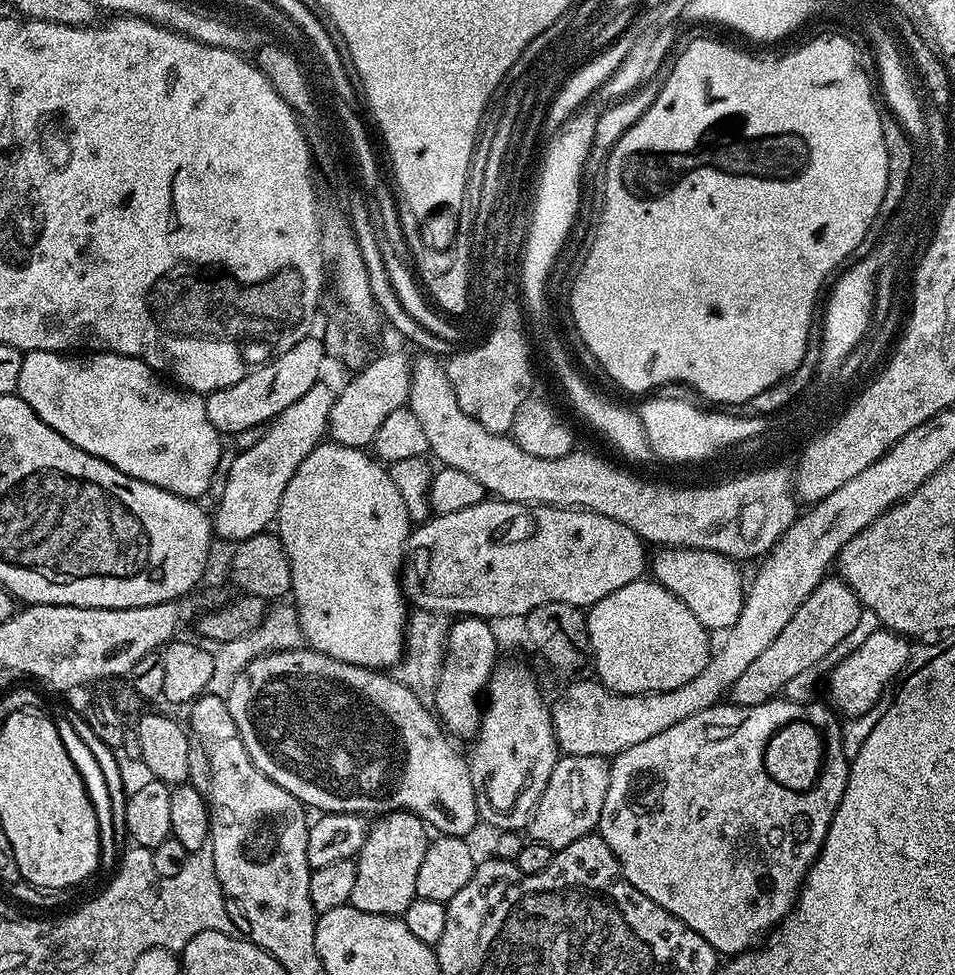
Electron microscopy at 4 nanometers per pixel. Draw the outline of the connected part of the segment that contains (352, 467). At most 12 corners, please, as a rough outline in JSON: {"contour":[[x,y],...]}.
{"contour":[[320,443],[278,535],[307,647],[399,665],[414,525],[381,461]]}

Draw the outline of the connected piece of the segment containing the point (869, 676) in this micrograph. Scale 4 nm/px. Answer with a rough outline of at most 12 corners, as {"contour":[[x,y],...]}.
{"contour":[[877,630],[835,661],[831,707],[848,718],[873,711],[909,667],[909,641]]}

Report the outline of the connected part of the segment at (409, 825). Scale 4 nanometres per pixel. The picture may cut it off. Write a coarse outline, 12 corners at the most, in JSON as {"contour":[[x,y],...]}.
{"contour":[[413,812],[371,825],[353,908],[399,917],[430,832]]}

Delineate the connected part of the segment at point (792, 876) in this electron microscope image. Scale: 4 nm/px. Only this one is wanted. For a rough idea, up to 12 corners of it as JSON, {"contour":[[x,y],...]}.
{"contour":[[721,702],[610,760],[598,835],[728,958],[796,907],[850,758]]}

